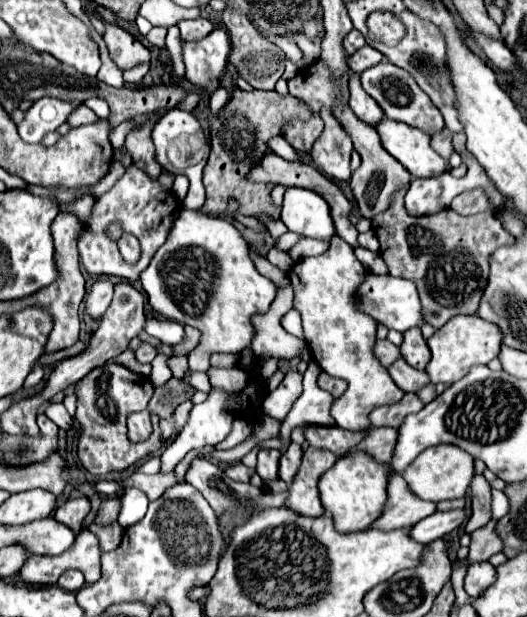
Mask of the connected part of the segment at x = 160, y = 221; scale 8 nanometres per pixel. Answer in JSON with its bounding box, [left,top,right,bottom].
[77,164,181,282]

